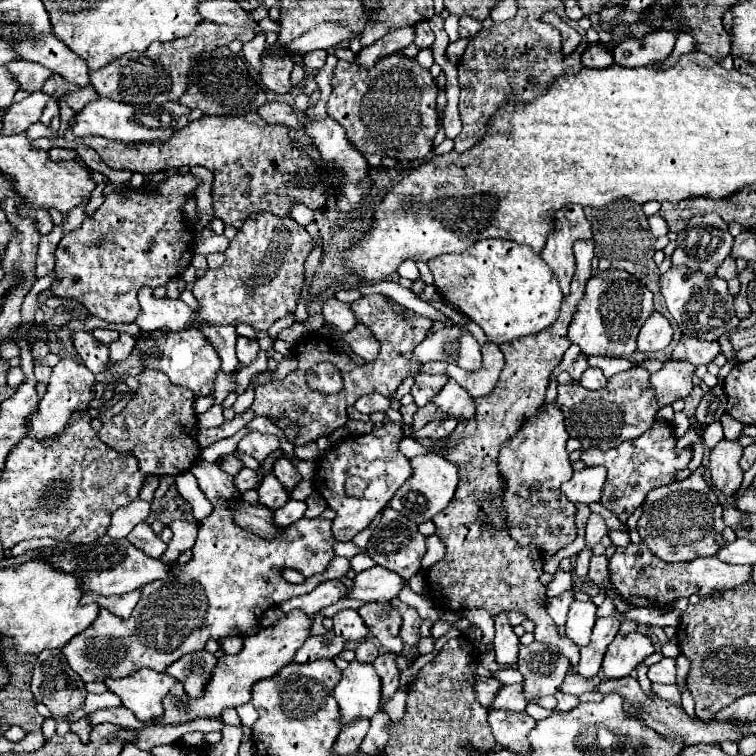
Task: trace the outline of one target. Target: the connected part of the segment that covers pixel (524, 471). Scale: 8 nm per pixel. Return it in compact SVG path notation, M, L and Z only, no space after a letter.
M553 402L543 404L531 420L525 420L513 440L507 440L499 452L499 470L505 480L503 508L509 514L509 534L519 544L537 546L545 558L571 544L577 536L575 504L561 492L561 484L573 476L569 452L565 450L567 440L569 432L565 430L563 412L559 404Z

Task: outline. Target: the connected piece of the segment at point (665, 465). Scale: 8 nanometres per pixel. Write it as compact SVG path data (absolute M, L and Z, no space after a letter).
M655 420L655 424L645 434L641 434L639 438L627 440L627 442L619 444L617 448L609 448L605 452L599 448L583 450L581 460L585 462L585 466L601 464L607 468L607 482L605 482L601 502L621 522L625 522L643 504L649 490L671 484L675 478L675 472L687 468L689 460L693 458L693 450L691 450L691 446L687 446L685 450L675 452L675 444L677 444L677 438L675 438L673 426L669 422Z

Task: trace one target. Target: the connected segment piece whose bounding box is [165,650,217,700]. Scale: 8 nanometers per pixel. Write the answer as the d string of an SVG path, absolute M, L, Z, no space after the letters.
M207 650L191 652L183 658L179 658L175 664L171 664L165 672L173 678L177 678L189 696L189 700L195 700L203 696L203 686L211 678L211 672L215 670L217 658L209 654Z

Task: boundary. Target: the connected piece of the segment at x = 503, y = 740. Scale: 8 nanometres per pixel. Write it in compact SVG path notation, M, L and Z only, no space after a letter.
M489 710L489 726L505 750L515 754L527 754L531 750L527 734L535 728L535 720L527 712Z

